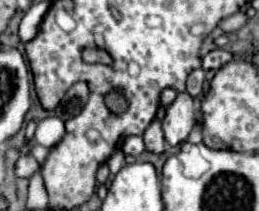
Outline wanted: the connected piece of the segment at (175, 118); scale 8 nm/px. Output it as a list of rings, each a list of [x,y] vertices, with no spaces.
[[[178,93],[174,103],[166,109],[166,117],[162,121],[166,143],[184,143],[194,127],[200,127],[200,113],[196,113],[194,109],[194,99],[188,93]]]

